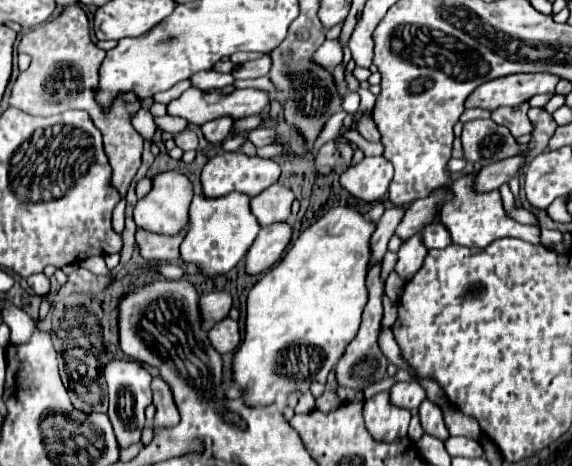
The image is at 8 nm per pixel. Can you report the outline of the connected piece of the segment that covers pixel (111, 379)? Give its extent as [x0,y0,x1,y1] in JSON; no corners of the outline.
[104,360,152,448]

